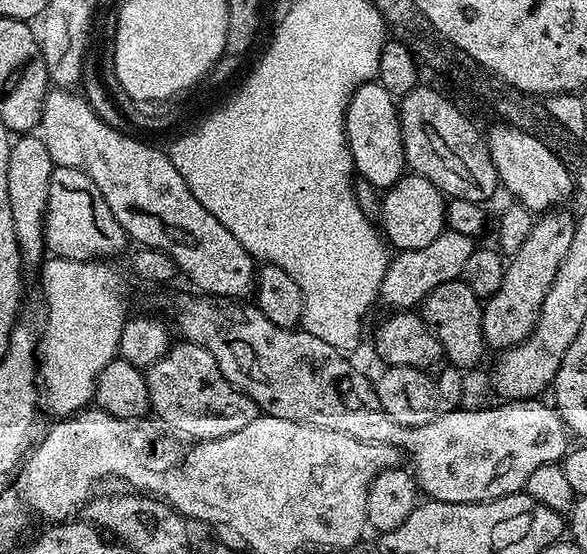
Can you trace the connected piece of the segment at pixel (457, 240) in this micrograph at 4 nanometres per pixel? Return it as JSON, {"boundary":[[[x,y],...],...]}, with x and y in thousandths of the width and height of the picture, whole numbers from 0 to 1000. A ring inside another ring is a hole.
{"boundary":[[[758,417],[733,444],[719,451],[676,453],[661,471],[661,486],[647,509],[644,542],[661,560],[702,560],[722,547],[722,540],[741,520],[763,505],[782,505],[790,496],[790,482],[814,446],[813,435],[794,422]]]}

